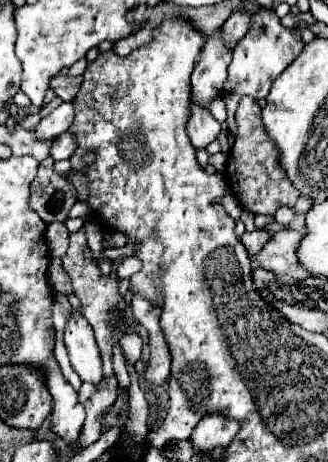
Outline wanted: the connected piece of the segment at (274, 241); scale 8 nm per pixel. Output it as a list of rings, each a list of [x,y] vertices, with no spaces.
[[[290,228],[280,230],[252,258],[260,264],[260,268],[270,270],[274,274],[286,274],[286,276],[292,276],[298,280],[308,278],[310,274],[300,266],[300,262],[296,258],[296,246],[298,246],[300,238],[302,238],[302,234],[296,230],[290,230]]]

